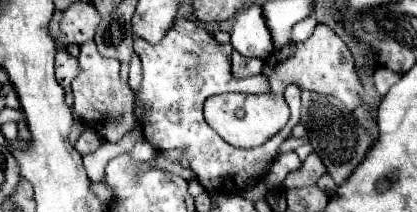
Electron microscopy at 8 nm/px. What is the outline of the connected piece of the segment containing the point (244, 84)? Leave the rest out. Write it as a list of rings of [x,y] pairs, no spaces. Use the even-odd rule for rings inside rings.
[[[177,20],[175,26],[163,36],[159,44],[147,44],[141,38],[135,38],[135,54],[143,64],[143,84],[139,100],[143,104],[141,128],[147,142],[155,150],[173,150],[185,148],[191,162],[191,170],[197,174],[199,182],[207,192],[235,192],[245,186],[245,180],[265,176],[267,164],[275,160],[275,152],[281,142],[291,134],[293,126],[299,122],[301,108],[301,90],[297,86],[285,88],[285,100],[291,108],[291,118],[285,128],[257,148],[235,148],[227,144],[213,128],[205,124],[203,102],[221,92],[251,92],[263,94],[269,92],[269,80],[265,74],[235,80],[231,74],[231,50],[229,44],[217,44],[209,32],[203,30],[199,22]],[[235,186],[235,188],[223,188]]]

